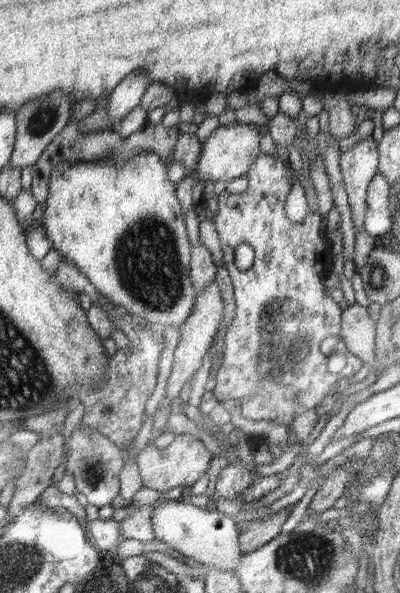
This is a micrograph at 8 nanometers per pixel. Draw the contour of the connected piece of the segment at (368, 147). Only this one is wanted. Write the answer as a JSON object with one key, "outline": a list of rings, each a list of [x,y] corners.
{"outline":[[[371,134],[340,156],[340,168],[350,198],[351,219],[358,230],[365,231],[367,192],[374,177],[380,173],[379,163],[379,143]]]}

